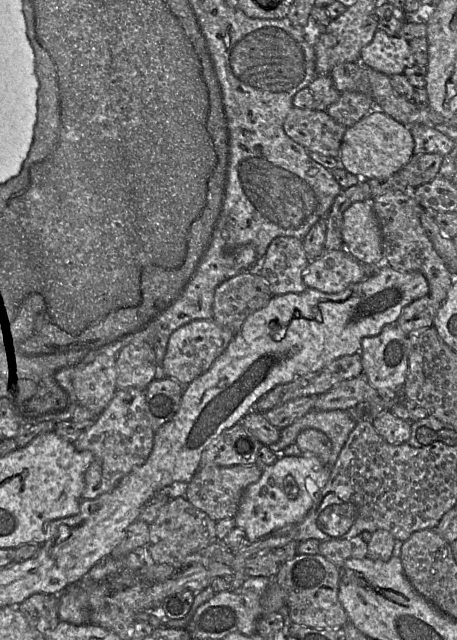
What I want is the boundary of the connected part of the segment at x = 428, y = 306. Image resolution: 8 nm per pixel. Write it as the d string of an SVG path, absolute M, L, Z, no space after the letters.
M430 295L419 298L403 309L396 323L406 335L422 328L432 327L440 305L441 303Z

